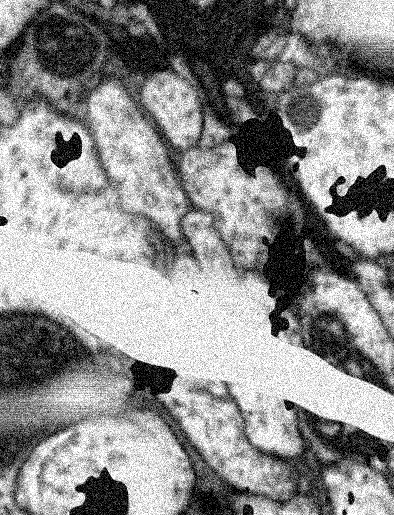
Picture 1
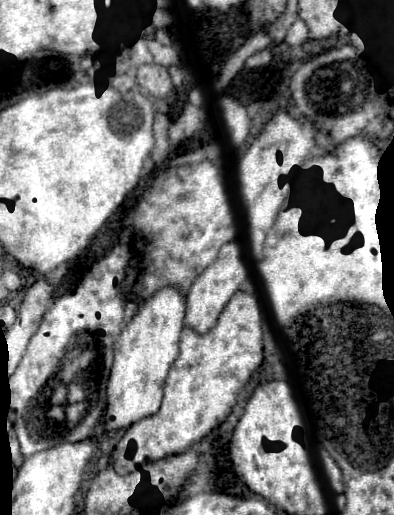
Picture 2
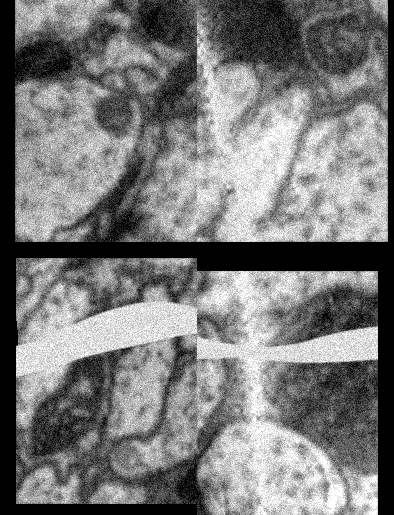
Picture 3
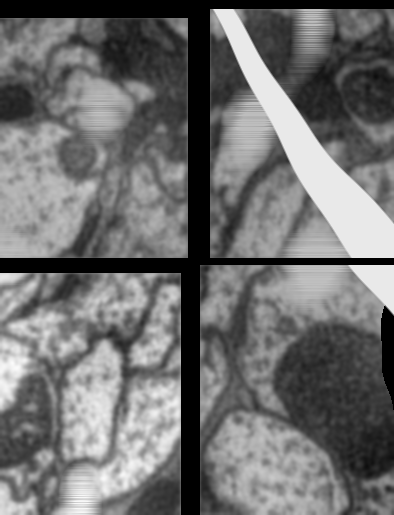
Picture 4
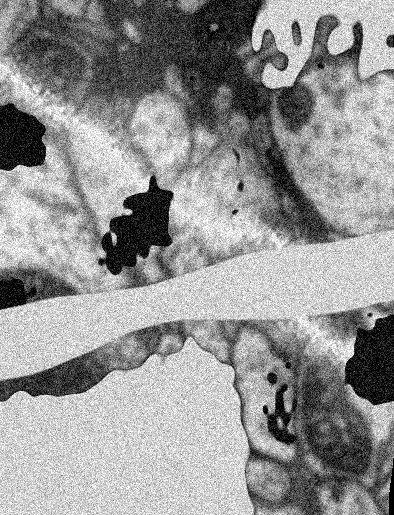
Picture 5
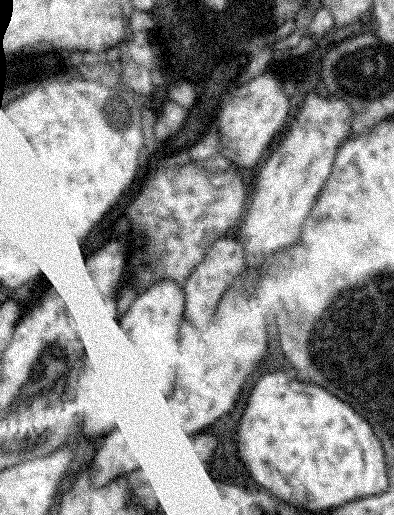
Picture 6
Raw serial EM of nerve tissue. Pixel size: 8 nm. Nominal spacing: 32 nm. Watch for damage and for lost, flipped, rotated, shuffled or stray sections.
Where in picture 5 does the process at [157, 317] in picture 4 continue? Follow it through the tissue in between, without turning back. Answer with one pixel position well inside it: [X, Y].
[200, 328]

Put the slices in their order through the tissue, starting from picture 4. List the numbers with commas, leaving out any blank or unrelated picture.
4, 3, 5, 1, 2, 6

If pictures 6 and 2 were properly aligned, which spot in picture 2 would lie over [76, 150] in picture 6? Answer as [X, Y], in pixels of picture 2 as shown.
[71, 160]

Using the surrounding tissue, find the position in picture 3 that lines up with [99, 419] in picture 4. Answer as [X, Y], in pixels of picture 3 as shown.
[147, 400]

